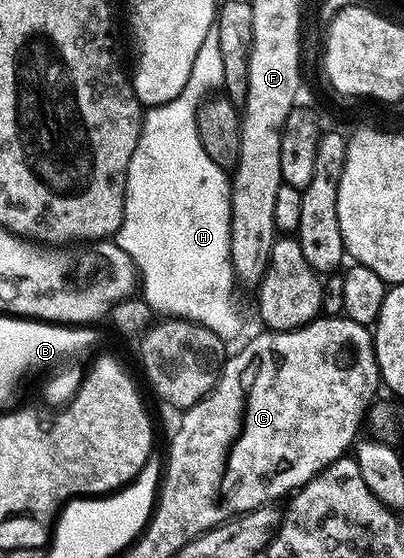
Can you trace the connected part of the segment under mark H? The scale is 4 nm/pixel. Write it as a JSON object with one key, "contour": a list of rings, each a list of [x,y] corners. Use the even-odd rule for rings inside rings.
{"contour":[[[214,29],[206,33],[202,49],[198,49],[198,57],[194,57],[194,69],[190,69],[190,81],[186,81],[186,89],[182,89],[174,101],[144,111],[144,124],[134,155],[130,157],[128,180],[124,186],[124,220],[114,236],[114,242],[131,257],[142,284],[142,297],[152,306],[153,312],[160,314],[161,311],[164,317],[201,323],[220,339],[231,341],[240,331],[240,319],[232,308],[232,188],[225,168],[206,157],[196,124],[196,114],[201,104],[224,86],[222,52],[218,46],[218,33]]]}

